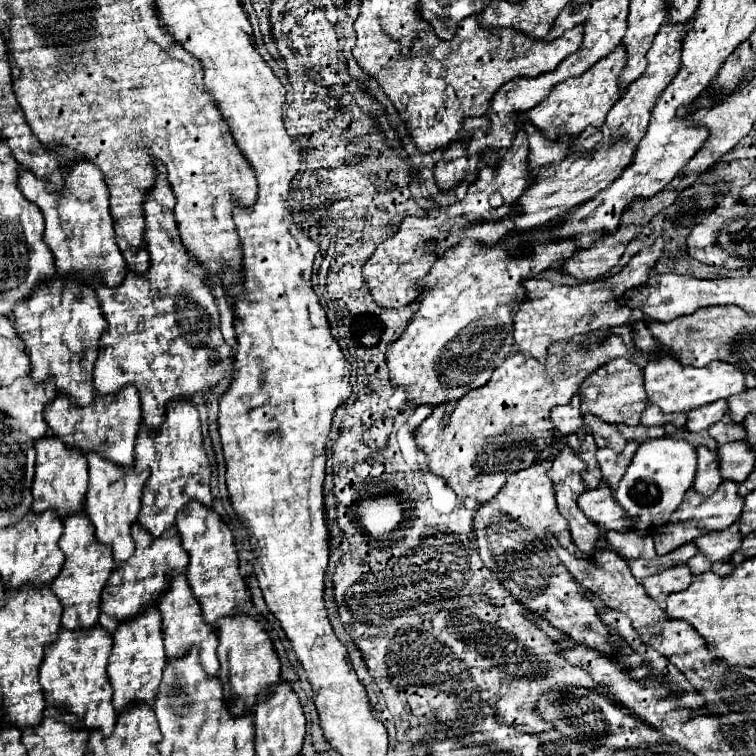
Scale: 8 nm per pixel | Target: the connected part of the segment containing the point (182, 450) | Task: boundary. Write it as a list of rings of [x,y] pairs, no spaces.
[[[171,401],[171,405],[167,405],[167,421],[161,425],[159,433],[143,433],[143,427],[141,427],[137,445],[135,445],[135,473],[141,473],[145,469],[149,469],[151,475],[143,487],[143,509],[139,513],[137,523],[151,535],[163,535],[165,531],[169,531],[175,525],[175,515],[189,501],[199,501],[211,507],[211,489],[209,489],[211,469],[209,469],[207,455],[201,441],[199,413],[191,401]]]

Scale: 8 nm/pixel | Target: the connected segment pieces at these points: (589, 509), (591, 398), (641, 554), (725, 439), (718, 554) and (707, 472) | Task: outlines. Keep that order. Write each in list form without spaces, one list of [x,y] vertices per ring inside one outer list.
[[[599,485],[595,489],[587,489],[577,499],[579,509],[595,523],[601,531],[607,529],[621,529],[621,519],[625,517],[623,509],[615,505],[613,491],[607,489],[607,485]]]
[[[619,357],[609,361],[604,365],[604,369],[600,370],[600,375],[603,372],[605,379],[603,379],[603,385],[597,385],[597,393],[591,393],[591,395],[583,395],[581,397],[581,413],[593,413],[597,417],[601,417],[603,421],[607,423],[623,423],[623,425],[637,425],[639,423],[639,417],[643,413],[643,409],[647,407],[647,393],[643,389],[643,377],[641,377],[641,367],[637,363],[633,363],[631,359],[625,359],[625,357]]]
[[[607,531],[605,533],[611,549],[623,559],[655,559],[653,541],[649,535],[639,535],[635,531]]]
[[[727,415],[717,421],[715,425],[709,427],[709,435],[717,441],[717,445],[723,445],[723,443],[729,443],[729,441],[739,441],[739,439],[745,439],[745,429],[741,423],[733,423]]]
[[[735,521],[731,527],[719,531],[719,533],[705,533],[703,537],[693,539],[697,551],[705,555],[709,561],[721,561],[731,557],[741,547],[741,533],[739,533],[739,521]]]
[[[697,447],[697,475],[693,481],[693,489],[701,497],[711,497],[721,483],[719,477],[719,457],[715,451],[709,451],[707,447]]]

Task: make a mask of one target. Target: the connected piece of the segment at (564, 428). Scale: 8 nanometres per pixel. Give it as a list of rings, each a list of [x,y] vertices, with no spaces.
[[[575,395],[571,399],[569,405],[559,405],[551,409],[551,419],[555,423],[555,427],[561,433],[577,433],[583,423],[581,423],[581,413],[579,413],[579,395]]]

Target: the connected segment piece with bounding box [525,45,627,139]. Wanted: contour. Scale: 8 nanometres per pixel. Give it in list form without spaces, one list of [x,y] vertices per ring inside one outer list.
[[[619,45],[607,57],[603,57],[593,67],[589,67],[583,75],[557,83],[539,105],[535,105],[531,111],[525,113],[525,117],[533,125],[537,125],[547,135],[547,139],[559,137],[561,131],[567,137],[577,137],[587,125],[601,127],[601,123],[605,121],[605,115],[609,113],[611,105],[615,105],[615,101],[623,93],[617,79],[619,79],[625,65],[627,65],[627,51],[623,49],[623,45]]]

